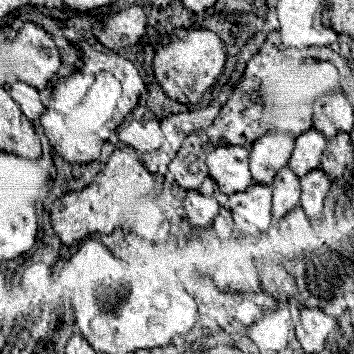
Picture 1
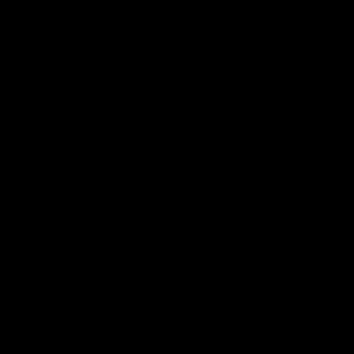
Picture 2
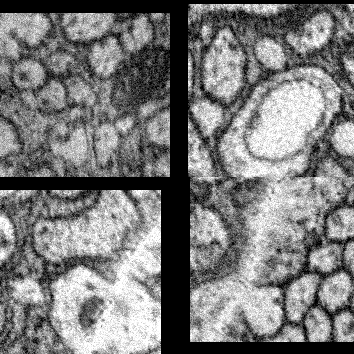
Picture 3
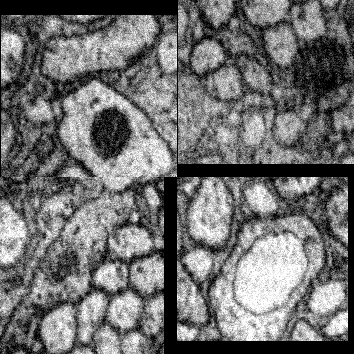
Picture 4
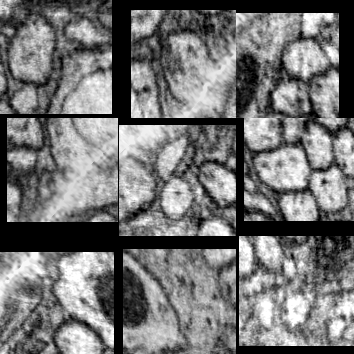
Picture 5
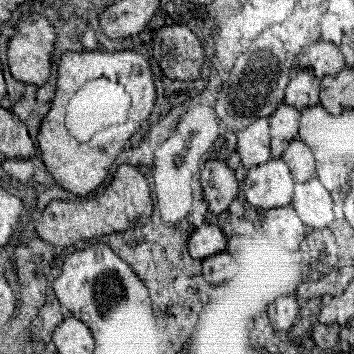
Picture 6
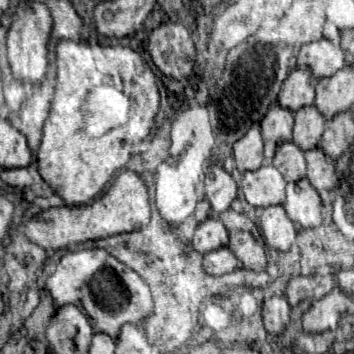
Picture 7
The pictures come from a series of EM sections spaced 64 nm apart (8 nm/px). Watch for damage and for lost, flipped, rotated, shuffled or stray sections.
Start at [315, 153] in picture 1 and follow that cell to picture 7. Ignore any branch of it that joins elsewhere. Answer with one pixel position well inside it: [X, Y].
[309, 129]

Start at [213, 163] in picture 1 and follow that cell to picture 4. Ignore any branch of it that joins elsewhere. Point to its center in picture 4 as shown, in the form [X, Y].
[58, 330]

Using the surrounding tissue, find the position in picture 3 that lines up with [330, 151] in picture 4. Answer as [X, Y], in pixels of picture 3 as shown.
[139, 169]

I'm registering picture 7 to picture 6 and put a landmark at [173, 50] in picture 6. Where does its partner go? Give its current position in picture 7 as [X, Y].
[171, 49]

